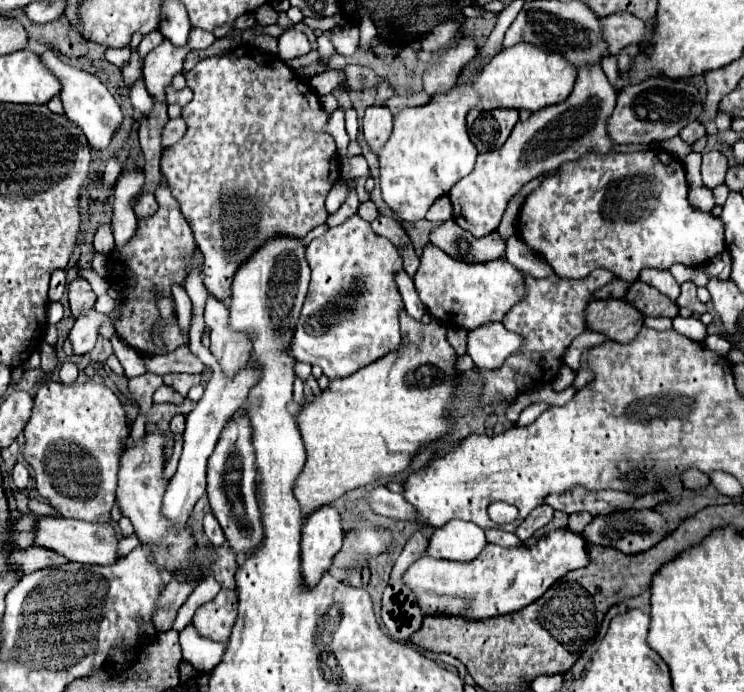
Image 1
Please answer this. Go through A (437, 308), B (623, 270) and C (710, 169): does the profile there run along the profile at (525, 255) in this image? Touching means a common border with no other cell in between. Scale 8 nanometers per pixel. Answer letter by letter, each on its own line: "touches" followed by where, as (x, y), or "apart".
A: touches (514, 265)
B: touches (535, 251)
C: apart

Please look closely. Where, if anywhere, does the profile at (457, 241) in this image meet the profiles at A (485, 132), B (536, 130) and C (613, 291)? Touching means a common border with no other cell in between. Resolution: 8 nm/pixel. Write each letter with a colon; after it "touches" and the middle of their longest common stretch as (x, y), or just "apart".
A: apart
B: touches (470, 231)
C: apart

